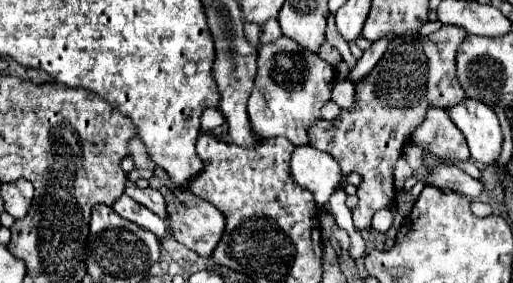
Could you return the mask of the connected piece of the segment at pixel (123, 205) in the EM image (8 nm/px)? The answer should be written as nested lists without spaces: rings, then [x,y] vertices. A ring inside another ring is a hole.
[[[121,195],[121,197],[115,201],[113,211],[119,213],[121,217],[125,217],[125,219],[137,223],[139,227],[155,233],[159,239],[167,233],[167,223],[165,223],[159,215],[151,213],[151,209],[139,205],[137,201],[133,201],[133,199],[127,197],[127,195]]]

